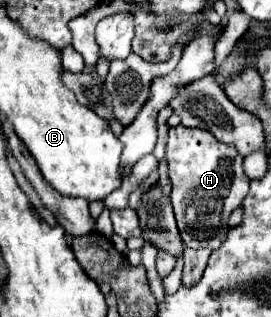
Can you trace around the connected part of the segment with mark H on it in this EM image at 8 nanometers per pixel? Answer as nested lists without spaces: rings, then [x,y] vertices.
[[[182,124],[170,128],[166,142],[168,172],[172,180],[172,206],[186,248],[216,250],[228,236],[228,218],[248,194],[250,178],[242,170],[242,158],[230,146],[216,142],[206,130],[190,130]]]

